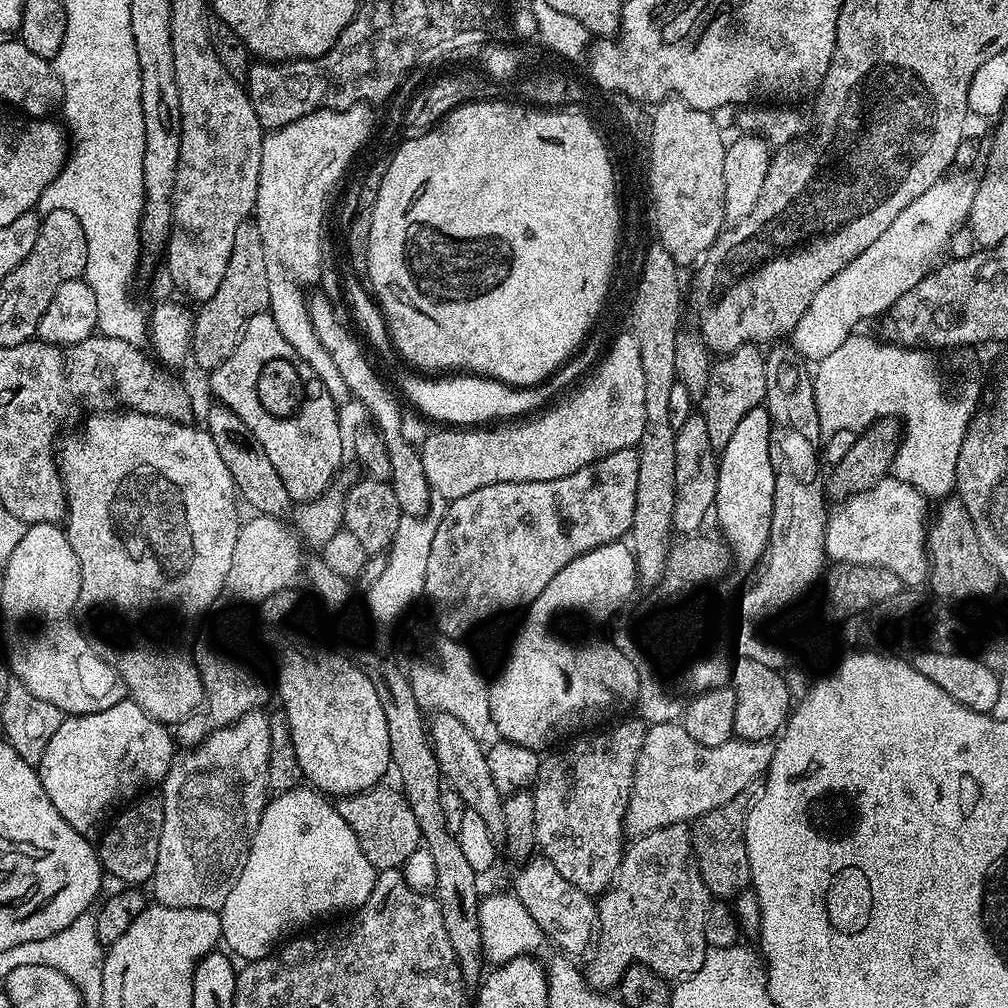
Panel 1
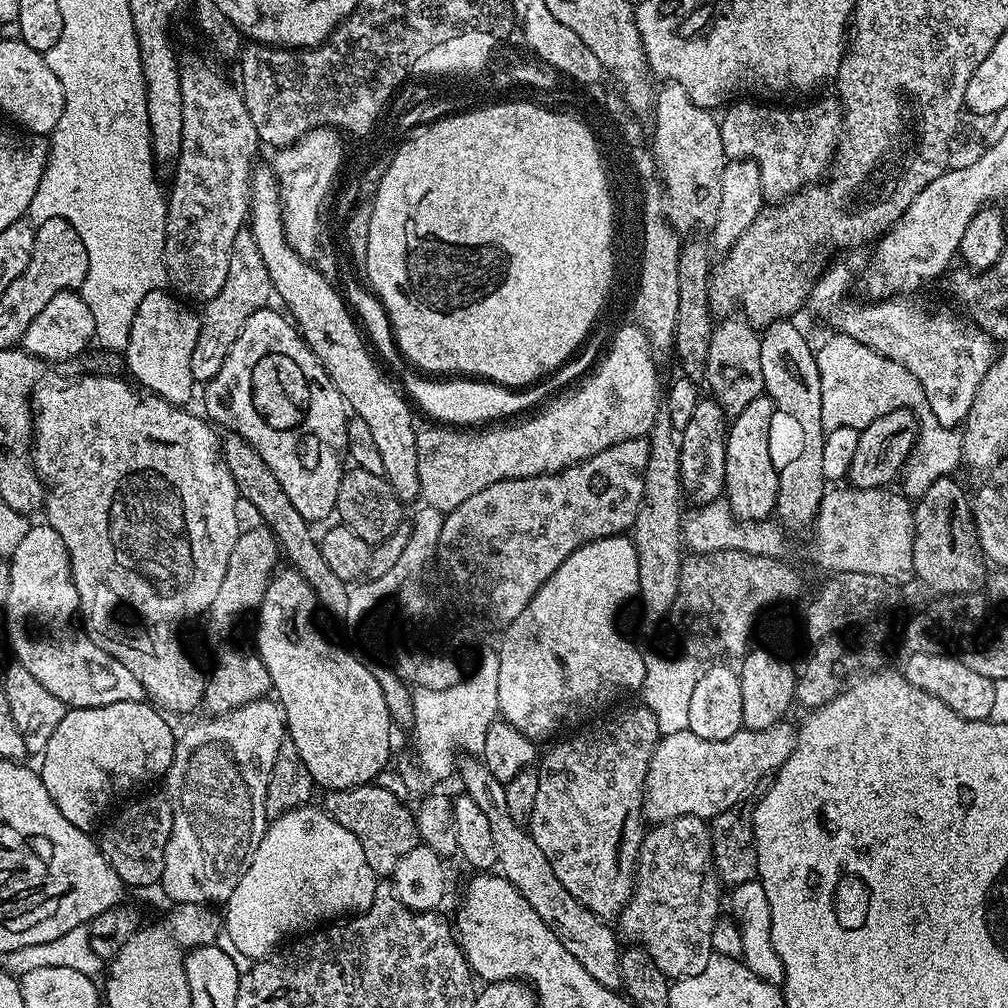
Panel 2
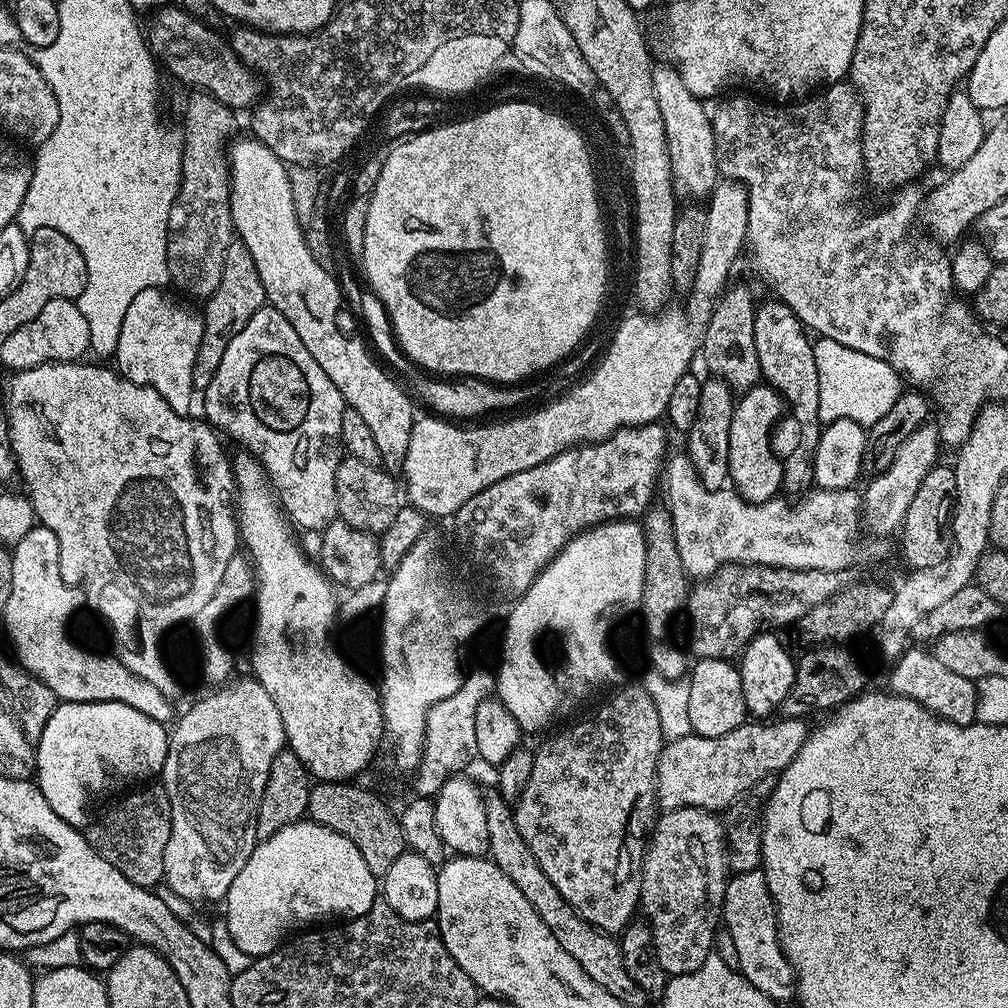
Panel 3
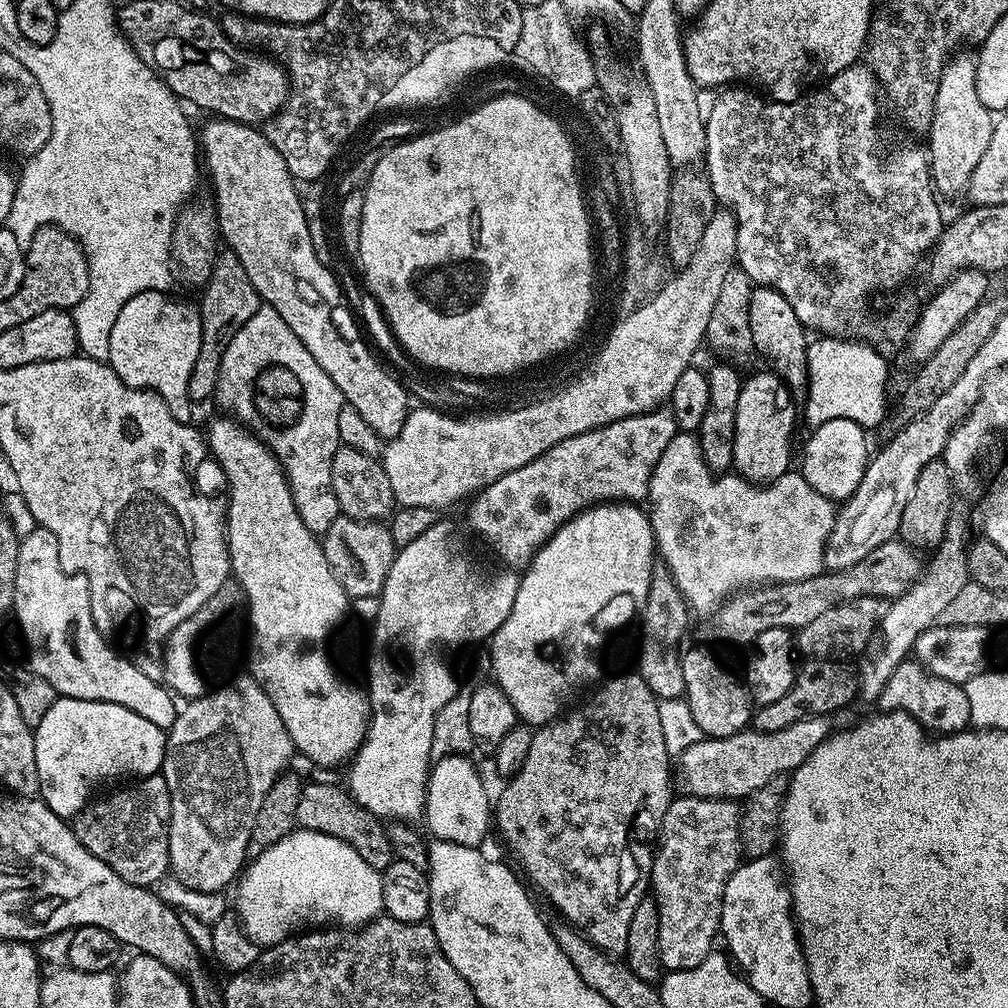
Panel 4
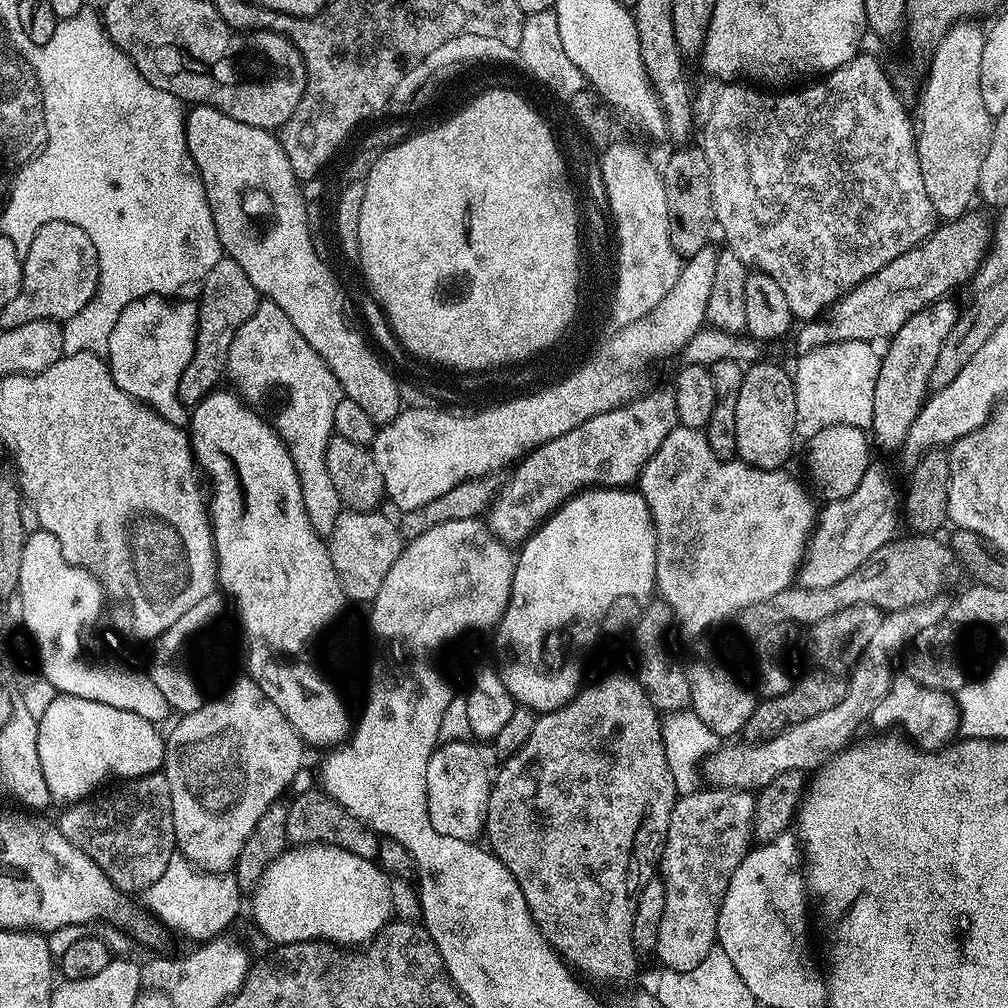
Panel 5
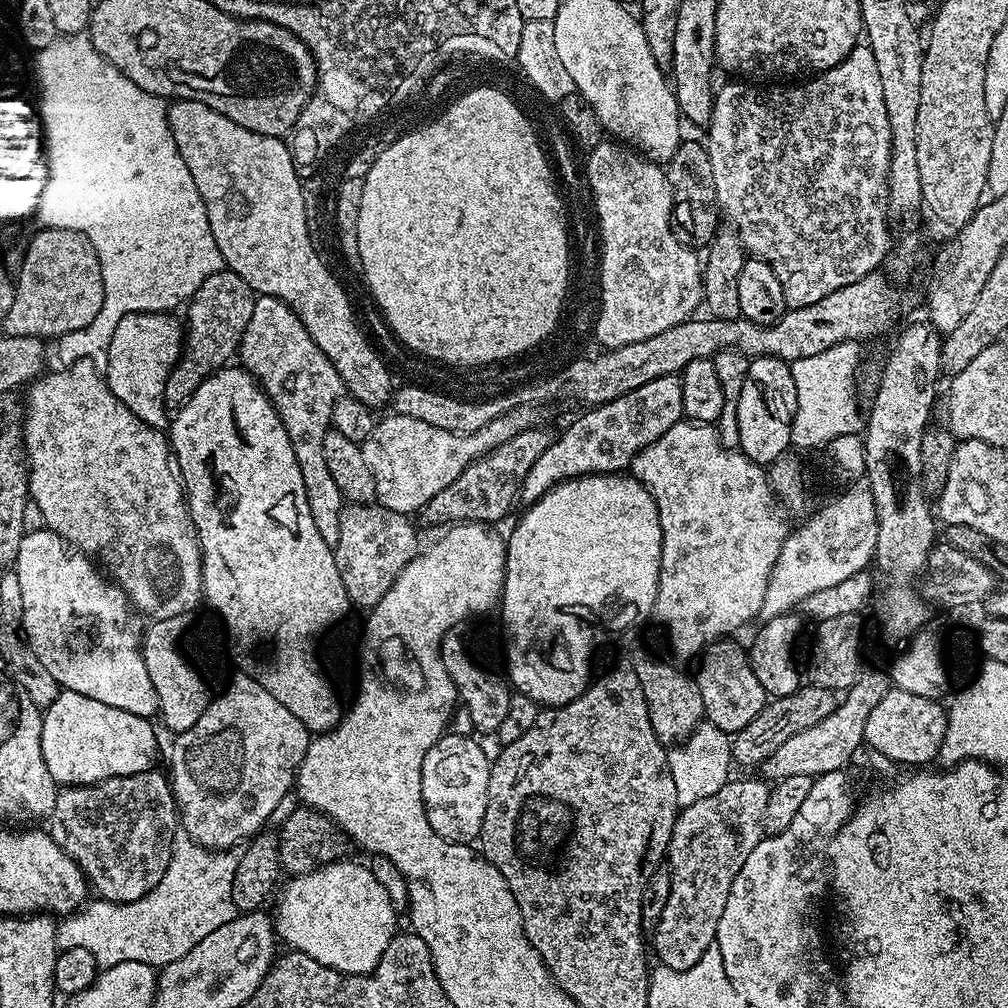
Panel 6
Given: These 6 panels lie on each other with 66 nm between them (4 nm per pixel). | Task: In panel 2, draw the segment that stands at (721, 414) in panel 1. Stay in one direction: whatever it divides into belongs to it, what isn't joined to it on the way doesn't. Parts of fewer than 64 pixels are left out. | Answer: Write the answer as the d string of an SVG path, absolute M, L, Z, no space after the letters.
M732 314L715 325L710 338L710 346L706 354L704 375L711 399L722 406L725 417L735 418L754 402L754 398L765 395L764 379L762 378L762 346L761 333L739 315Z

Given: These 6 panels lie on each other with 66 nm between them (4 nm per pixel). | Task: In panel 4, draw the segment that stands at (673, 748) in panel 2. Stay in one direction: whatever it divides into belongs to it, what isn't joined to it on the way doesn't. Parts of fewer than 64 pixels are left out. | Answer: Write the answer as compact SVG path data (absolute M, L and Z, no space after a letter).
M811 716L802 722L794 722L794 726L786 726L786 730L774 730L773 732L745 730L717 740L702 738L678 757L678 764L680 764L680 772L678 768L679 787L681 784L684 787L681 789L689 796L701 796L707 800L739 801L741 798L747 798L762 786L766 786L766 782L770 782L770 778L791 774L798 766L802 766L802 762L806 762L810 758L817 746L823 740L828 739L830 735L828 723L830 723L829 717Z

